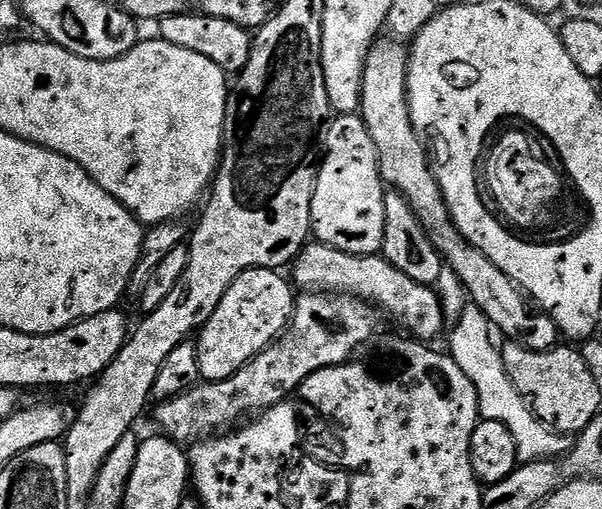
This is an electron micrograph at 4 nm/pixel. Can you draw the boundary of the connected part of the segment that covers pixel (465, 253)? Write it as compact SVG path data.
M393 43L389 48L373 47L369 52L368 61L364 67L364 85L359 110L365 126L370 130L370 138L374 138L376 156L380 159L380 174L384 178L385 185L406 197L418 222L422 222L422 226L428 231L430 242L434 242L434 246L443 256L445 265L464 283L464 288L468 291L467 299L485 312L493 329L501 337L508 336L504 338L539 352L557 347L559 340L556 339L561 339L562 333L556 327L556 323L546 312L539 310L528 312L529 301L522 295L521 289L512 283L505 272L498 270L498 266L494 266L494 262L490 262L486 254L470 246L466 238L462 238L462 234L454 226L452 215L446 206L446 198L432 172L424 141L410 122L409 49L403 43Z

